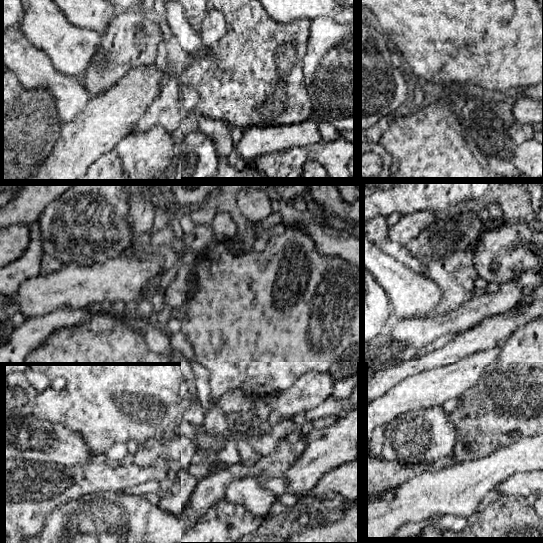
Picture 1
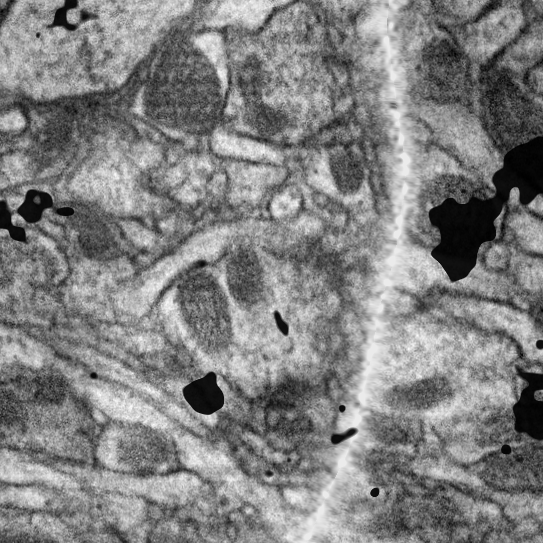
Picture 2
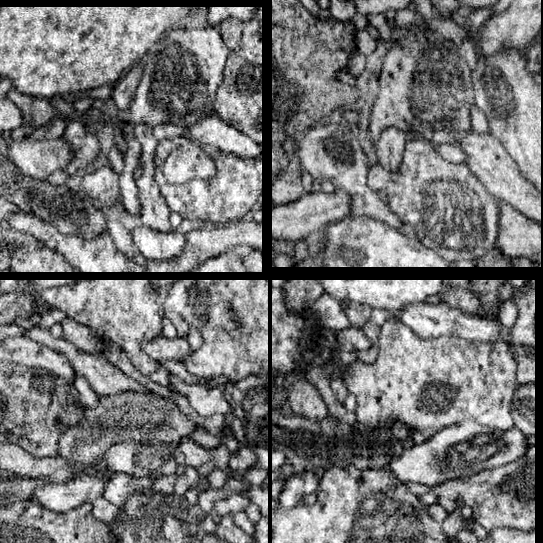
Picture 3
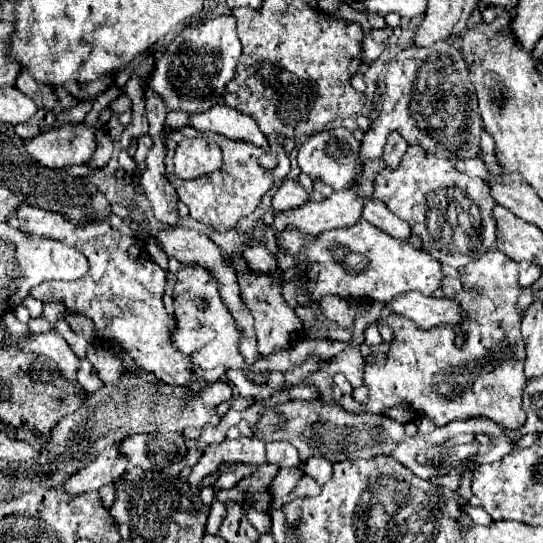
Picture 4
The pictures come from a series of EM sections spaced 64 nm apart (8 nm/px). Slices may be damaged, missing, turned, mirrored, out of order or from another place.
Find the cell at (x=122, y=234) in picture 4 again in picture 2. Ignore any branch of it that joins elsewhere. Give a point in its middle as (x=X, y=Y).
(x=87, y=290)

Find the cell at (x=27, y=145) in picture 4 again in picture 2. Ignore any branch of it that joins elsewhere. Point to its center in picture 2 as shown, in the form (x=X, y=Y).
(x=14, y=169)

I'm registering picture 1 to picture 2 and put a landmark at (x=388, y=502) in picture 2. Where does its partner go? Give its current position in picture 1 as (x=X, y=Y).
(x=160, y=512)

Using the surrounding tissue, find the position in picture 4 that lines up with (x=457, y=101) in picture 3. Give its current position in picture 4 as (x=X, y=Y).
(x=459, y=106)

